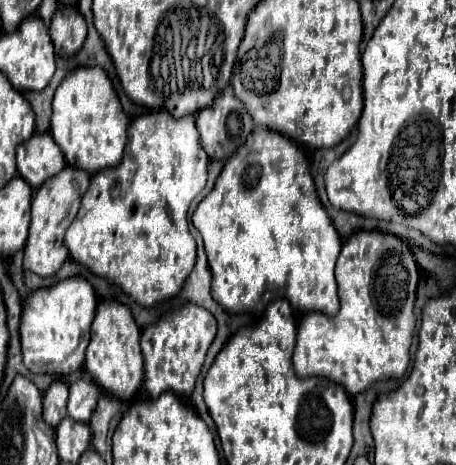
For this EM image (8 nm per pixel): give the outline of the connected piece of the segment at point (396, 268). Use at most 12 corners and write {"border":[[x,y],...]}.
{"border":[[352,234],[340,310],[306,312],[292,364],[348,394],[402,378],[418,266],[406,240]]}

